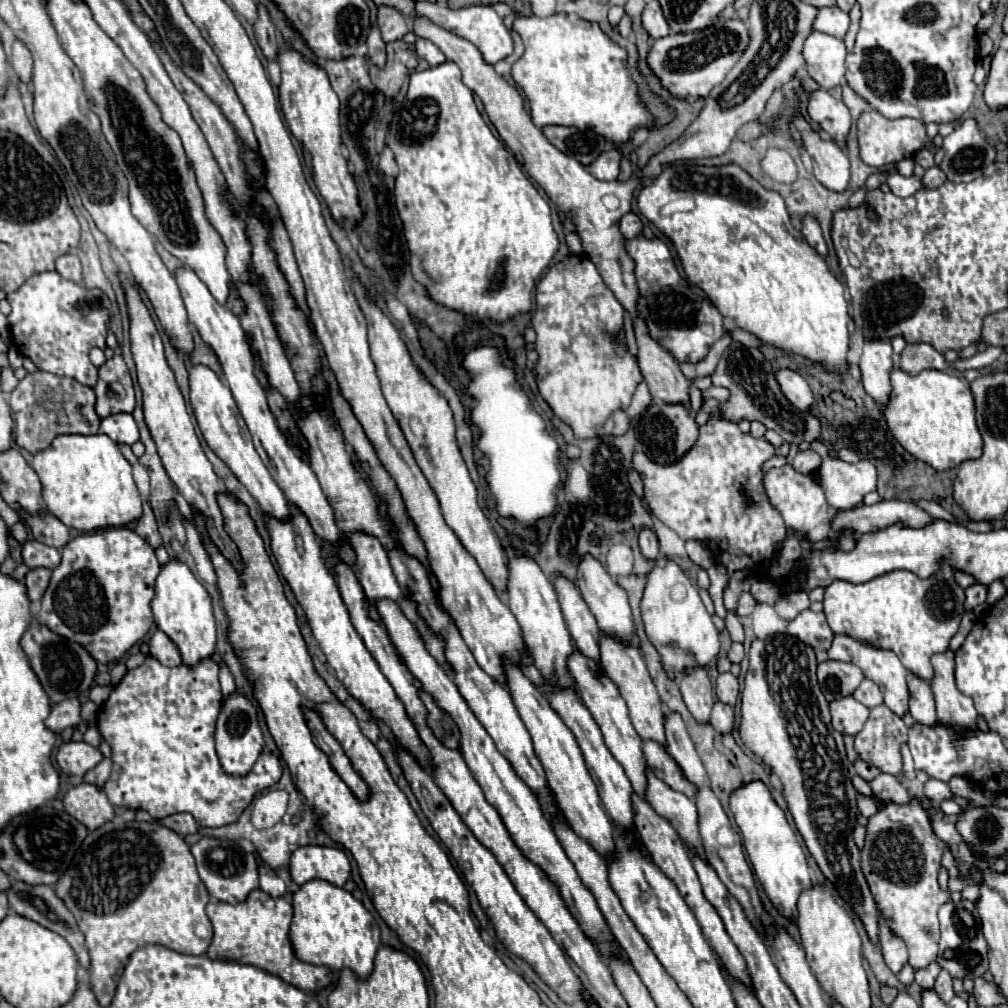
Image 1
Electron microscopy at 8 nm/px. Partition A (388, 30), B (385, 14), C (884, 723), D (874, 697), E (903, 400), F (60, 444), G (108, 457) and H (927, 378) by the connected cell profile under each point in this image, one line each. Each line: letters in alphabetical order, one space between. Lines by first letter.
A B
C
D
E H
F G

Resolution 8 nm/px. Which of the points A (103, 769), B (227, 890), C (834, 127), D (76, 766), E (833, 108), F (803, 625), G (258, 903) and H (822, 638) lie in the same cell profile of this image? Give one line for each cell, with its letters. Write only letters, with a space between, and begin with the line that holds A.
A
B
C E
D
F H
G

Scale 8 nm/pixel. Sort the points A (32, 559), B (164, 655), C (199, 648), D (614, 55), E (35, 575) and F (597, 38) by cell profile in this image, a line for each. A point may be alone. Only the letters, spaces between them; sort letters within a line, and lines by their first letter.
A
B
C
D F
E

